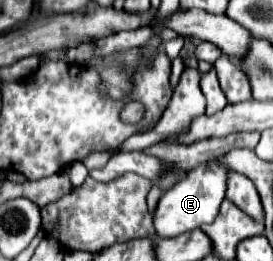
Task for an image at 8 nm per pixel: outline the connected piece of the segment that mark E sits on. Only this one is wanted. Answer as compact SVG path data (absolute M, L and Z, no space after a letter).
M217 161L197 165L193 171L189 171L187 179L177 181L177 185L173 185L173 189L167 189L161 195L161 199L153 211L155 233L159 237L177 237L177 235L197 229L205 223L213 223L219 213L219 205L225 199L225 181L227 181L227 171L221 169Z

